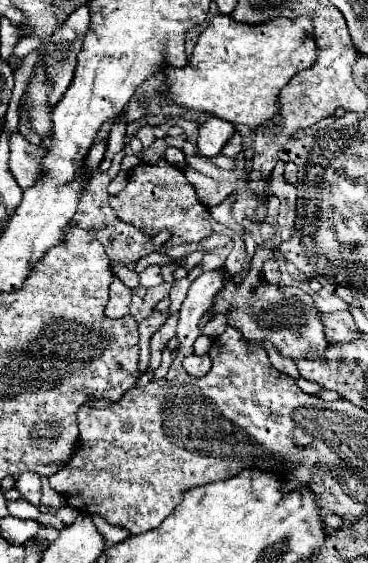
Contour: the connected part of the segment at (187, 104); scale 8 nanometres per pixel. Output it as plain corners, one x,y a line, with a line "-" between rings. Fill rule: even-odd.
214,16
206,30
200,34
190,62
184,68
166,68
166,78
170,92
168,96
184,108
204,110
218,118
224,118
230,124
244,124
256,128
266,124
272,116
280,112
278,96
280,90
290,82
298,72
314,66
316,62
316,36
314,22
308,16
300,18
272,18
272,22
262,24
242,24
230,16

